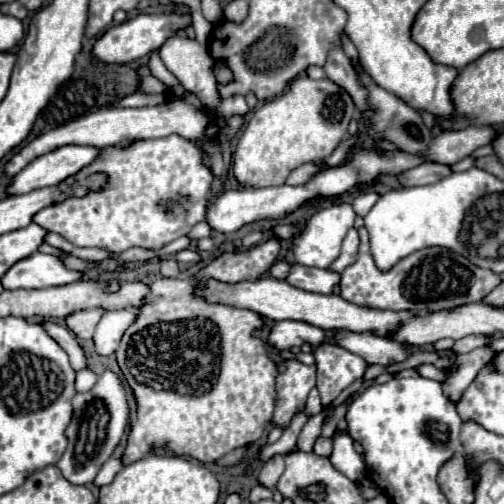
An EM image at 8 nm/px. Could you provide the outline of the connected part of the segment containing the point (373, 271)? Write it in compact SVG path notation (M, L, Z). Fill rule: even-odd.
M366 228L358 230L360 234L360 256L358 260L342 272L340 280L340 296L354 304L364 304L372 308L386 310L444 310L460 304L480 302L492 288L500 284L500 276L492 270L484 270L472 262L468 262L460 254L452 254L452 250L444 250L440 246L424 248L412 252L408 258L402 258L392 270L380 270L374 264L370 252L370 238Z

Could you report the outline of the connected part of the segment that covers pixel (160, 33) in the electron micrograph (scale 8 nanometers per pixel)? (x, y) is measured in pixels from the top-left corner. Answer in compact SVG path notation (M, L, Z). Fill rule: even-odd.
M174 12L170 14L140 14L136 18L130 18L122 24L116 24L108 28L92 48L92 62L94 64L124 64L138 60L146 56L152 50L158 50L166 38L170 38L178 28L184 28L190 22L190 16L178 16Z

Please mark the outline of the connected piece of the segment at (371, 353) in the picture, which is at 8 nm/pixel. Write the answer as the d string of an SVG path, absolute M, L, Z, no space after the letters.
M340 332L338 344L346 350L352 350L354 354L362 356L370 364L382 364L382 366L394 366L410 358L410 352L400 346L394 340L378 338L374 334L354 334L354 332Z

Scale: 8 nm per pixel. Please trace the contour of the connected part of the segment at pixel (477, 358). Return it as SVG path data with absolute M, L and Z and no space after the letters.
M476 348L470 354L462 354L456 358L456 364L450 368L446 382L444 382L444 394L456 402L462 392L468 388L468 384L476 378L478 370L492 360L494 352L490 348Z

